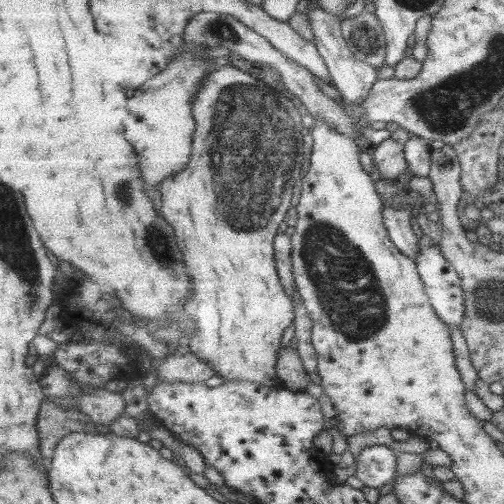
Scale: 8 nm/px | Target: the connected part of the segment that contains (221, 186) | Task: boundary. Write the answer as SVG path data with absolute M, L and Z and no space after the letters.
M224 65L214 68L201 81L194 110L198 126L193 158L185 170L173 174L160 188L162 213L176 228L188 270L194 278L196 294L186 304L186 312L198 325L190 343L191 352L208 363L224 382L279 385L276 357L282 346L282 334L293 324L295 316L292 300L277 273L273 240L302 179L301 107L292 97L282 94L278 88L273 89L256 75Z

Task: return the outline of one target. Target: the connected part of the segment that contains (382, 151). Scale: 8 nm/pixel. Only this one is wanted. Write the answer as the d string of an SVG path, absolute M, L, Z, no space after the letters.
M391 137L370 148L370 155L373 164L384 179L397 182L400 180L398 176L402 176L408 169L403 145L392 140Z

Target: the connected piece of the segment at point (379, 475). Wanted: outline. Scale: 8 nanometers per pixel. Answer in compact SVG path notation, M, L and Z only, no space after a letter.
M374 443L369 448L364 448L356 457L358 466L354 476L362 480L365 486L380 489L398 474L396 457L397 453L390 448Z

